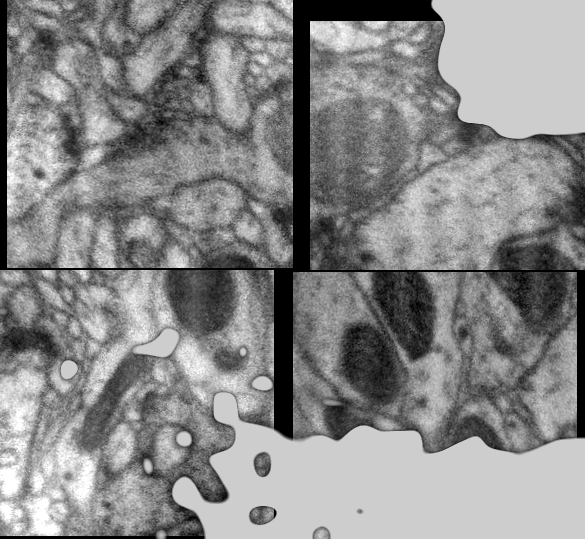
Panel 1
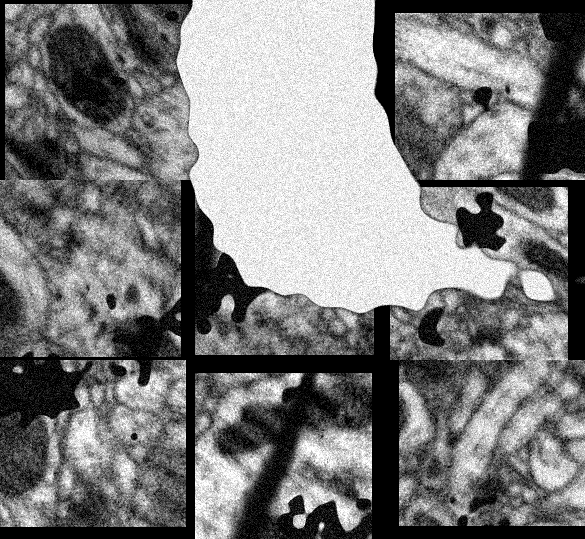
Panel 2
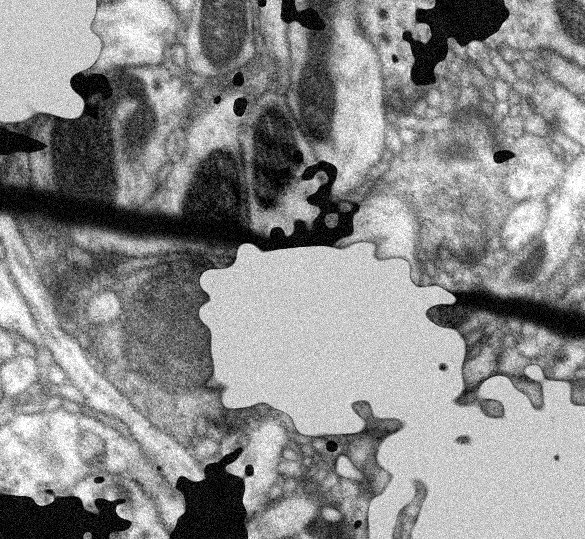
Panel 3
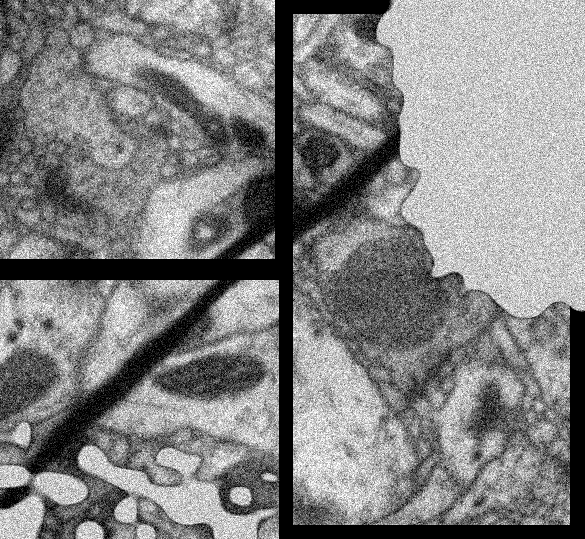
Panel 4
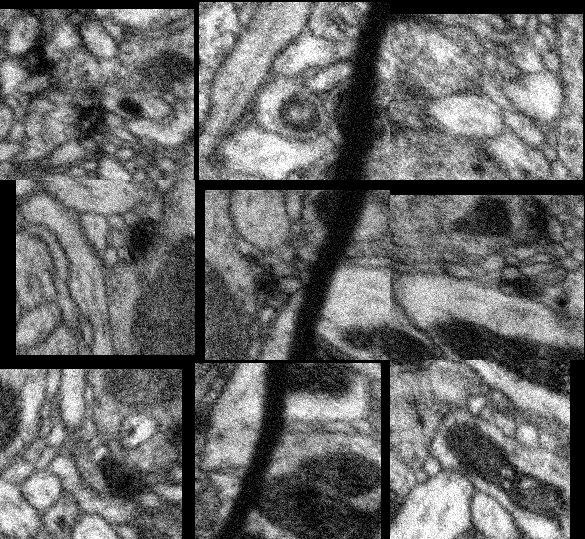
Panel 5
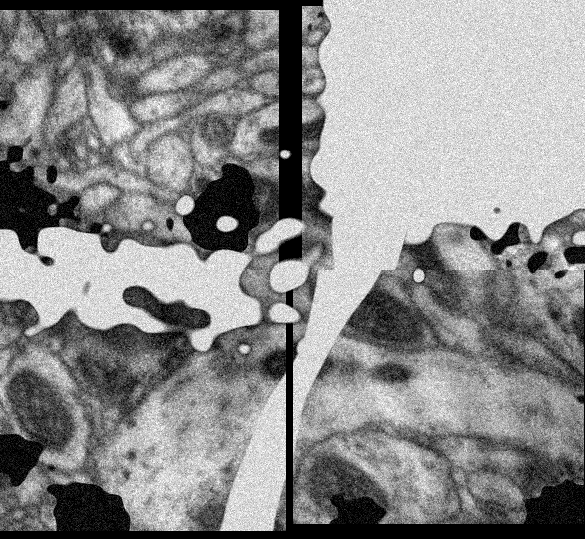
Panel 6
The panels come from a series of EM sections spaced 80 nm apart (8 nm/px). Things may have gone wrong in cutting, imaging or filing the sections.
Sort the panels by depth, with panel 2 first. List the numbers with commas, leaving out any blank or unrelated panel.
2, 6, 4, 1, 3, 5

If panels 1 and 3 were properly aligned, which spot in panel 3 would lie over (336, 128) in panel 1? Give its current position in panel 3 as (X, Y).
(190, 355)

